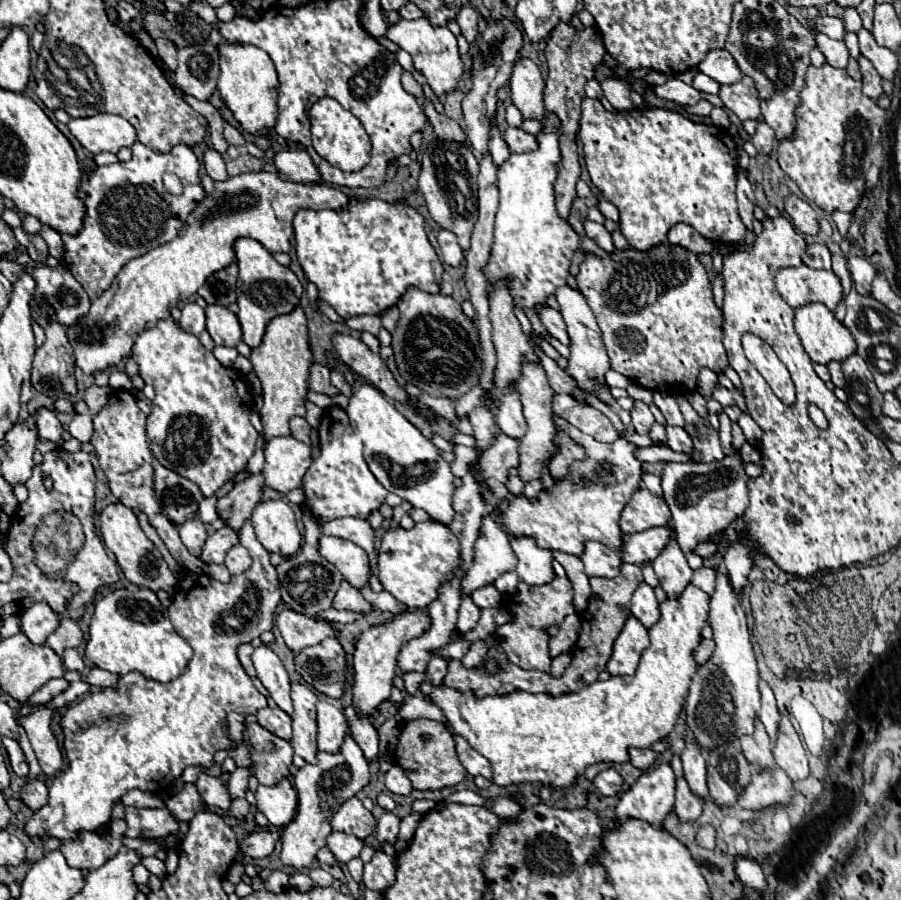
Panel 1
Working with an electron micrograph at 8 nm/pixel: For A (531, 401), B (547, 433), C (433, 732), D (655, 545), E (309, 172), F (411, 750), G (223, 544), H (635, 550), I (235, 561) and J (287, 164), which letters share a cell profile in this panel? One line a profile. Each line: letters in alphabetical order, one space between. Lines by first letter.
A B
C F
D H
E J
G
I

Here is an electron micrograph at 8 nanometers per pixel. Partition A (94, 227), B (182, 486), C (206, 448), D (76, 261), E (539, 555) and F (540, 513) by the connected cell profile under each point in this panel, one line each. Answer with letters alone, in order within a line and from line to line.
A D
B
C
E
F

